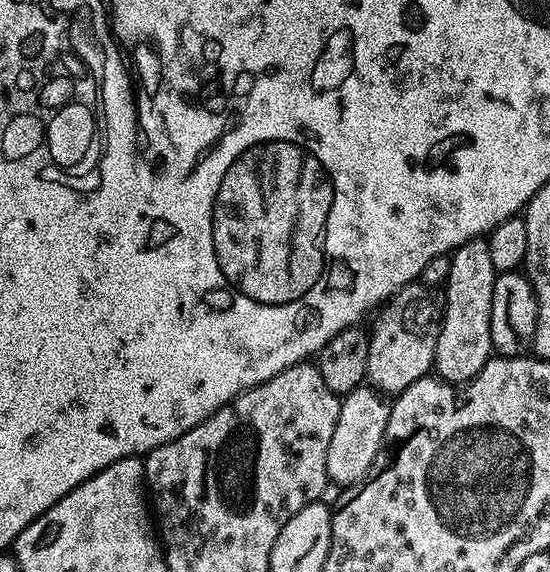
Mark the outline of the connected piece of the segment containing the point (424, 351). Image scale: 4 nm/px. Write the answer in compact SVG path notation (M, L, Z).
M431 287L400 288L375 313L376 321L368 332L368 356L364 360L367 383L381 394L399 394L416 380L433 371L432 358L440 333L442 300Z

